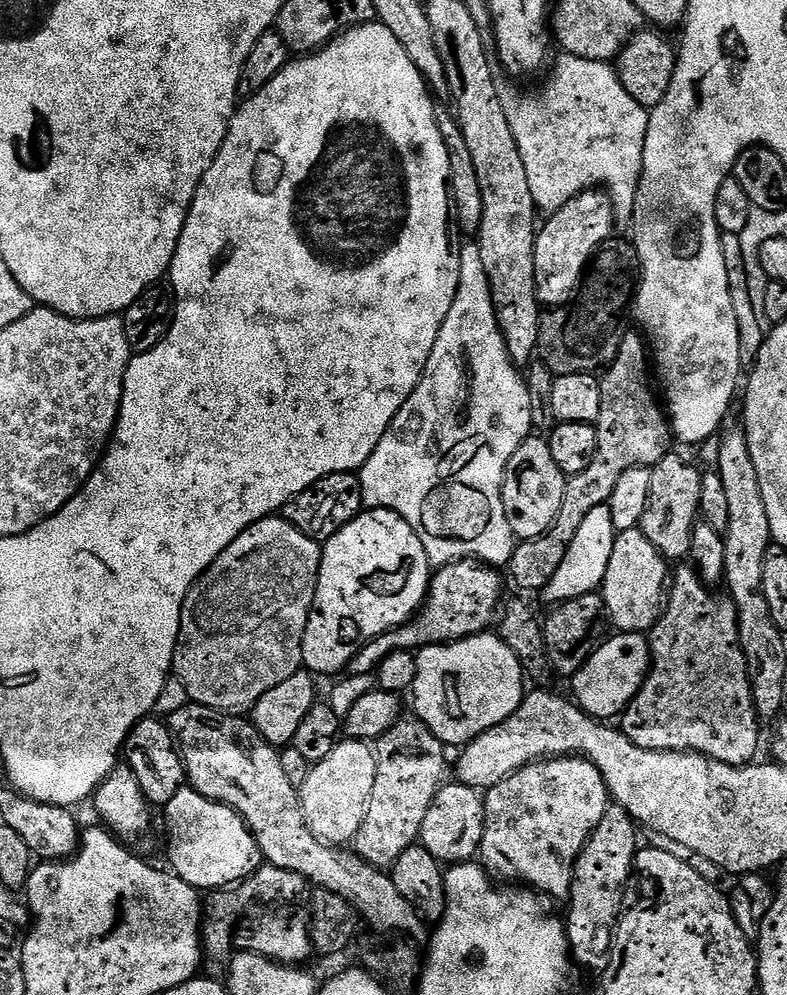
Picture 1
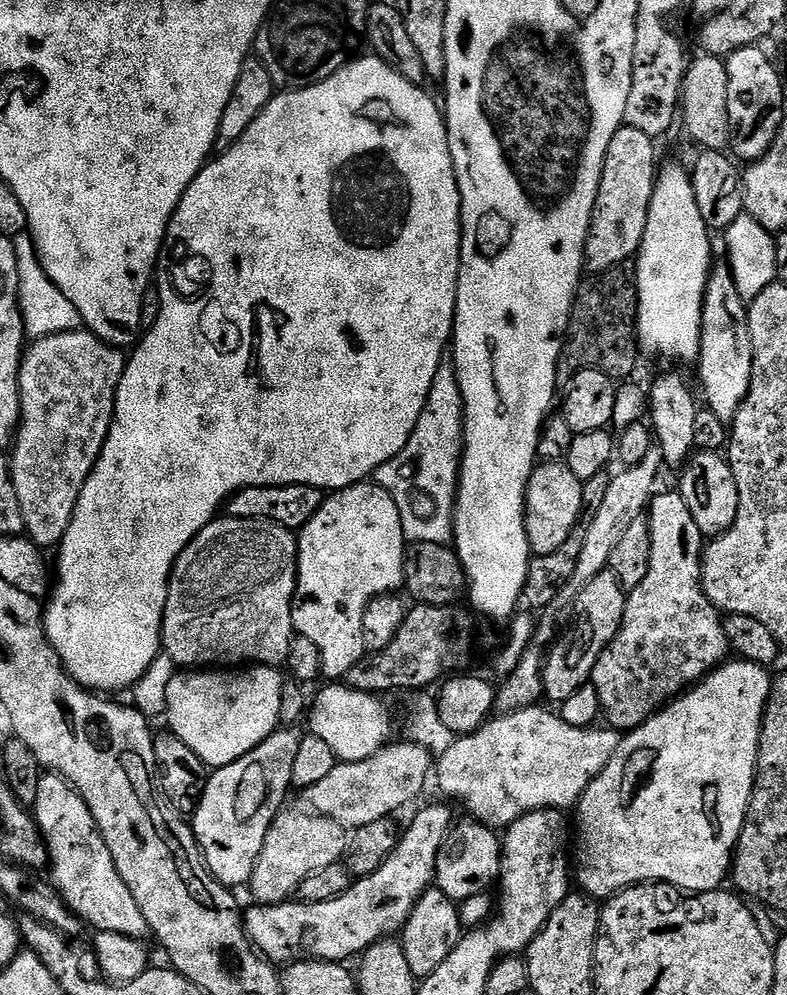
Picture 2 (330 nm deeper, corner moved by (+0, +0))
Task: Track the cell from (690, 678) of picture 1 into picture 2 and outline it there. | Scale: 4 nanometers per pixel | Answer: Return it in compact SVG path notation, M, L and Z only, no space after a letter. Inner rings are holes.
M679 491L662 492L653 495L646 509L652 543L649 570L637 588L627 593L622 626L598 658L590 681L590 686L596 691L603 719L608 719L605 721L617 730L643 726L665 704L699 684L713 668L725 663L730 652L722 613L700 587L700 558L706 547L706 538L698 530Z

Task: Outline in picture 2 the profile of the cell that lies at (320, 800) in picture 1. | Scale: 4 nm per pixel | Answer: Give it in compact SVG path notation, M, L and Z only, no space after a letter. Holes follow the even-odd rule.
M281 811L266 834L262 854L258 854L254 874L250 881L253 901L256 904L282 904L295 897L300 884L310 874L326 870L326 866L341 863L344 854L345 828L325 816L317 816L311 811Z

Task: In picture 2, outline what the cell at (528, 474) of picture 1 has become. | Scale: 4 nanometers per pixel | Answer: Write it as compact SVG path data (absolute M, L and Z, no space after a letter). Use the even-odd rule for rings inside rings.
M540 462L533 467L530 478L528 479L528 489L524 491L524 525L526 526L526 538L528 539L529 549L535 555L550 554L570 538L570 534L577 531L581 523L584 503L582 502L583 483L574 478L574 474L568 468L567 463L549 464Z

